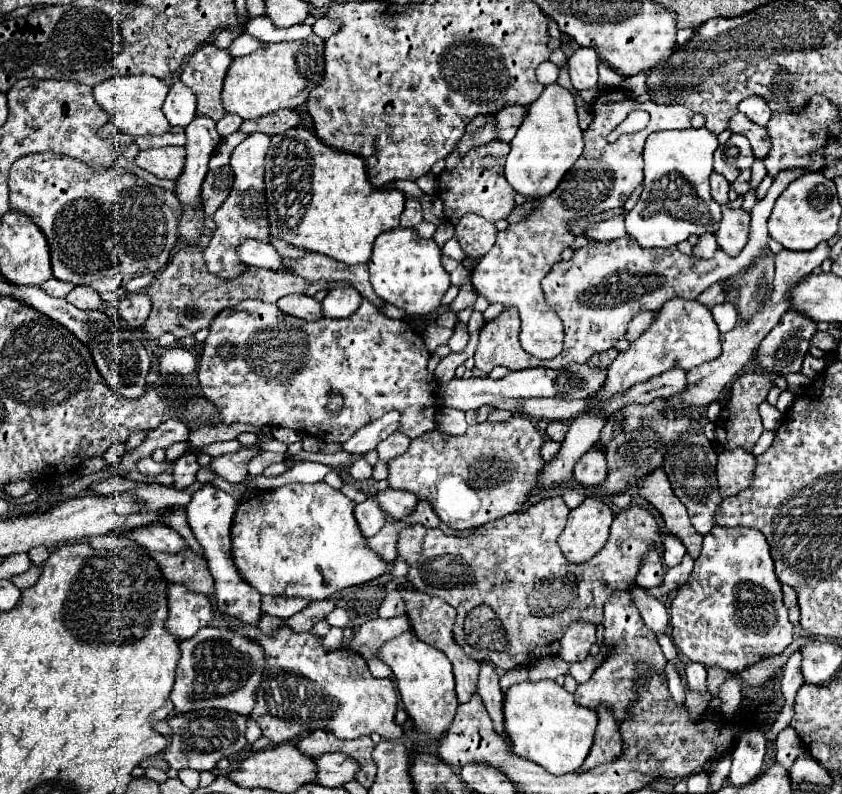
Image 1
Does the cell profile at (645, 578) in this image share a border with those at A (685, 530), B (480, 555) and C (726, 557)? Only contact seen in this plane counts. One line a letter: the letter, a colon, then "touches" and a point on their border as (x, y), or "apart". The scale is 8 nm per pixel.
A: apart
B: touches (641, 564)
C: apart

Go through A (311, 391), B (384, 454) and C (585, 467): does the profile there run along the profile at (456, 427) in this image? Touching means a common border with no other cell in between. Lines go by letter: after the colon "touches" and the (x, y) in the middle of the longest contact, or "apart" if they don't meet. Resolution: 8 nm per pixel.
A: touches (434, 419)
B: apart
C: apart

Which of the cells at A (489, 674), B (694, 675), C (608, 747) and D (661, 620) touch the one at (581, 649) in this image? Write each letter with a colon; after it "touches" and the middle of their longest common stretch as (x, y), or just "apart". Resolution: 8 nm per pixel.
A: apart
B: apart
C: apart
D: apart

